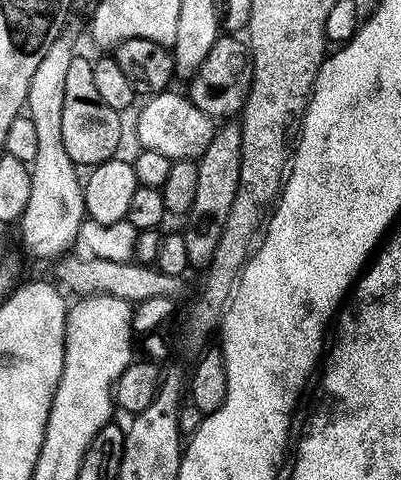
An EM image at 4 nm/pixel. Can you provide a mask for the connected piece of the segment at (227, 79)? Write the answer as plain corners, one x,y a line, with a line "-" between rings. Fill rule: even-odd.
225,33
217,37
215,45
207,53
206,60
188,80
185,93
192,104
210,118
231,119
238,116
245,107
252,84
253,62
248,55
246,42
238,36

